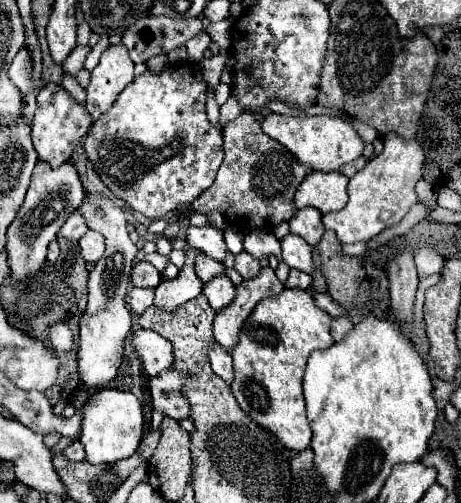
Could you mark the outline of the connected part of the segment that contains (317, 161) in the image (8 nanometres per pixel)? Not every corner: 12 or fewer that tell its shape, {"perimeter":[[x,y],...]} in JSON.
{"perimeter":[[264,115],[262,129],[322,173],[358,159],[352,123]]}

